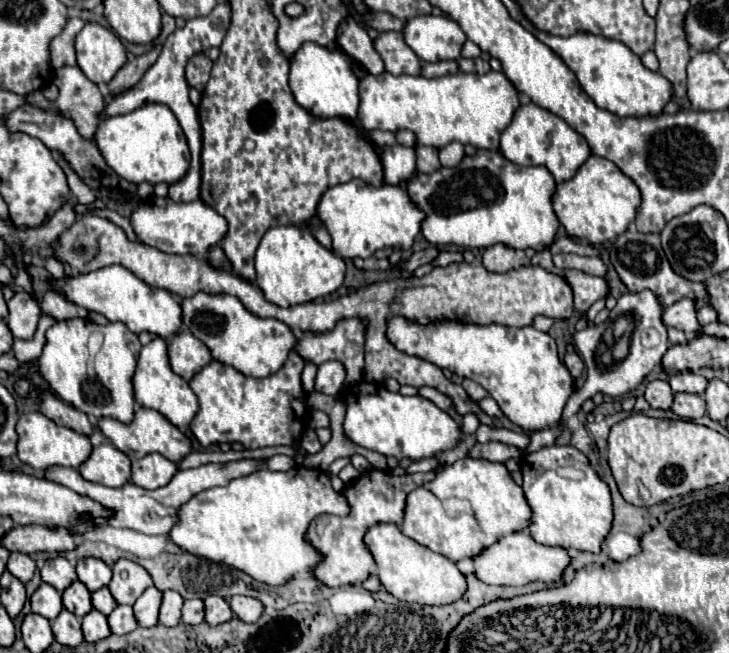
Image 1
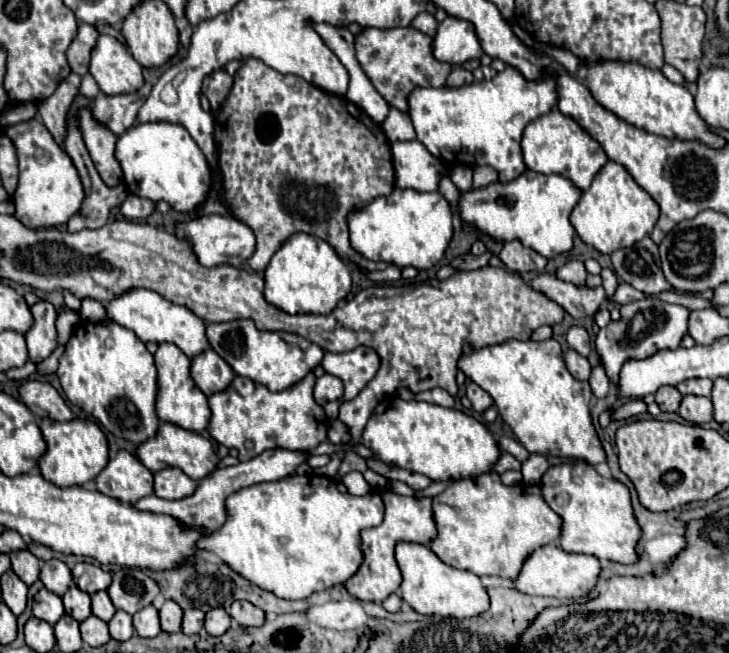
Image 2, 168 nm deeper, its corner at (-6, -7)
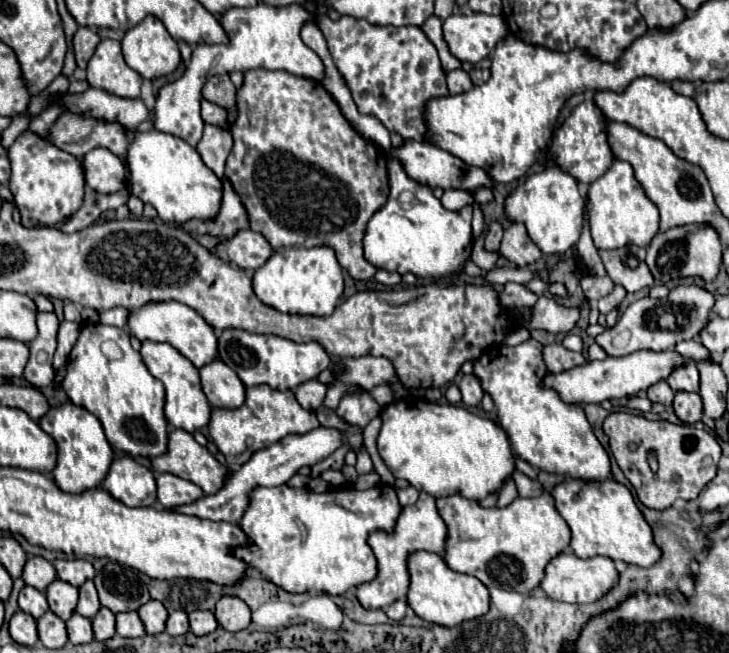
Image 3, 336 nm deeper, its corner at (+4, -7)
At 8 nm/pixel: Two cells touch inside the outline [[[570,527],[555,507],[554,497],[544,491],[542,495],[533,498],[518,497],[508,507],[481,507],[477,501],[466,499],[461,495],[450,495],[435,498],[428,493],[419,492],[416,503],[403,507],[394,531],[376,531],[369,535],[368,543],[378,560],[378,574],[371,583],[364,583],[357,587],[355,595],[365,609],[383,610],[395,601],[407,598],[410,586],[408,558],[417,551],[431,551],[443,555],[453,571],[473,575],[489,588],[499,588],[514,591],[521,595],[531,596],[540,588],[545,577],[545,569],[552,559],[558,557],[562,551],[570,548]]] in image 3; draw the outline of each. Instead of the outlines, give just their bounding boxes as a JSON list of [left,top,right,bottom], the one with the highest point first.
[[436,491,570,596],[355,492,448,610]]

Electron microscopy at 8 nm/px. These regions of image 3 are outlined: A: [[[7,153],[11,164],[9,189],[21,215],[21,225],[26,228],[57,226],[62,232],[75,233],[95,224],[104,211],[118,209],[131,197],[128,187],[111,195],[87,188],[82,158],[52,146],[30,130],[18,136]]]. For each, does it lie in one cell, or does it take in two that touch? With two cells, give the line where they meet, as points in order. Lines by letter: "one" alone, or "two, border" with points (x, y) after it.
A: two, border (86, 187), (82, 203), (60, 226)

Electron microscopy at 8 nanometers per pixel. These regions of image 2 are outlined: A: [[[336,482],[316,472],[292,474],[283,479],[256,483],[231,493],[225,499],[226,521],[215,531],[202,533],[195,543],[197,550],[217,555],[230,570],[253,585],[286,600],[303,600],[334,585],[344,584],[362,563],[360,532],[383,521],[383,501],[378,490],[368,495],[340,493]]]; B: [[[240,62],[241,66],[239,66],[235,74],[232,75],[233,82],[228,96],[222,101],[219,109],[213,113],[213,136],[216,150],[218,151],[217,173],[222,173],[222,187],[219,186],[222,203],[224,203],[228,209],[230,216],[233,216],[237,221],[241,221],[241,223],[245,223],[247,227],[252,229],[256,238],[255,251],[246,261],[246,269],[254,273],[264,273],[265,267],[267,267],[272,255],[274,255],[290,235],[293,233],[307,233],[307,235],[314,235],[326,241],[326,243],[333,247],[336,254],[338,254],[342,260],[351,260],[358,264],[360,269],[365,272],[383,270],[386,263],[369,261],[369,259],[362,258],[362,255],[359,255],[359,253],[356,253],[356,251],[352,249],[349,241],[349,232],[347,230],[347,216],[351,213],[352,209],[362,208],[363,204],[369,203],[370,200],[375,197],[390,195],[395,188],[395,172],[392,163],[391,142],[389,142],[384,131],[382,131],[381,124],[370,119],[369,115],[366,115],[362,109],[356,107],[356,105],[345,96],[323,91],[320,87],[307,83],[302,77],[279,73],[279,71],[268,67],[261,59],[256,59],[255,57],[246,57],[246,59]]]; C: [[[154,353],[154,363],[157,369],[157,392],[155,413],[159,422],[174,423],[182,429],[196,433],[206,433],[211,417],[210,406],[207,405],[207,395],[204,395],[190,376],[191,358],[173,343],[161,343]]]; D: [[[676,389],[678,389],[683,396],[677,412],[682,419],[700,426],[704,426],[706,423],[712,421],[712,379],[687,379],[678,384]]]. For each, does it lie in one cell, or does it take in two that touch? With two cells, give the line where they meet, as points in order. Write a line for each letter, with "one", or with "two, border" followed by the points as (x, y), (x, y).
A: one
B: one
C: one
D: two, border (683, 396), (685, 394), (710, 396)

